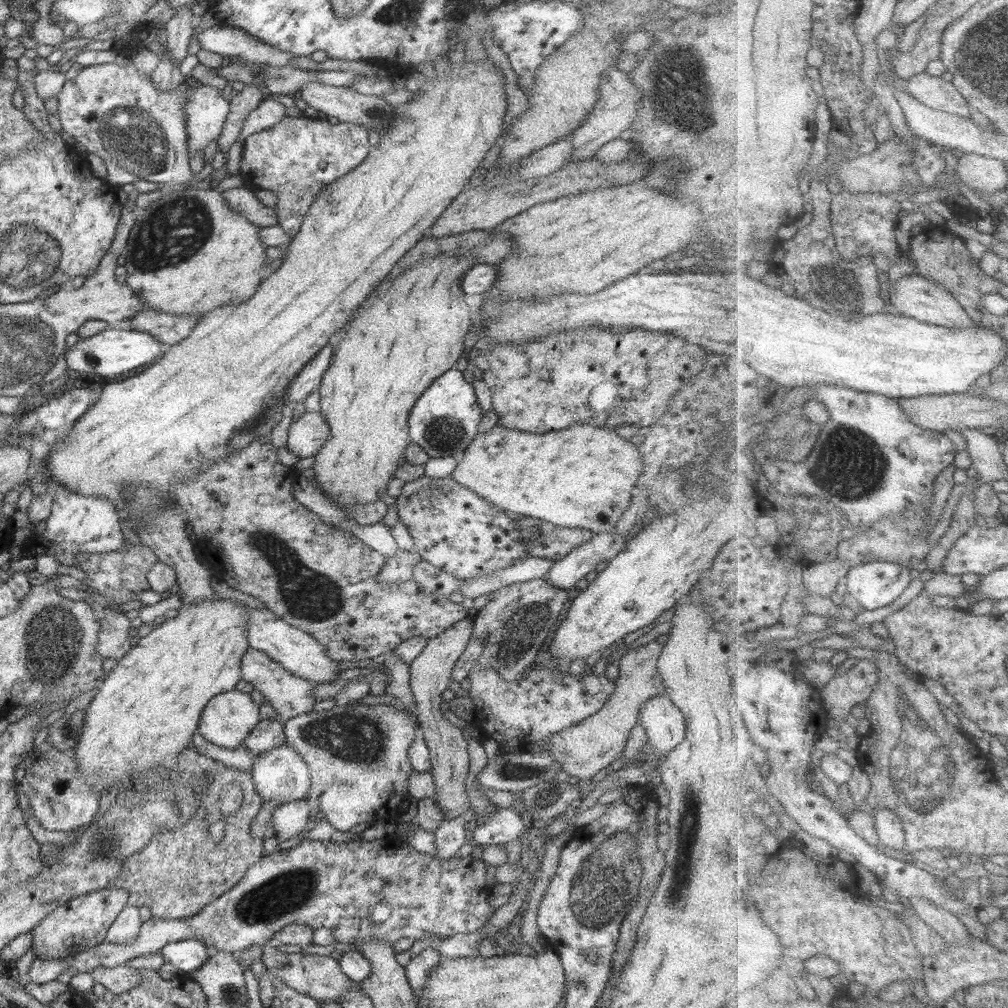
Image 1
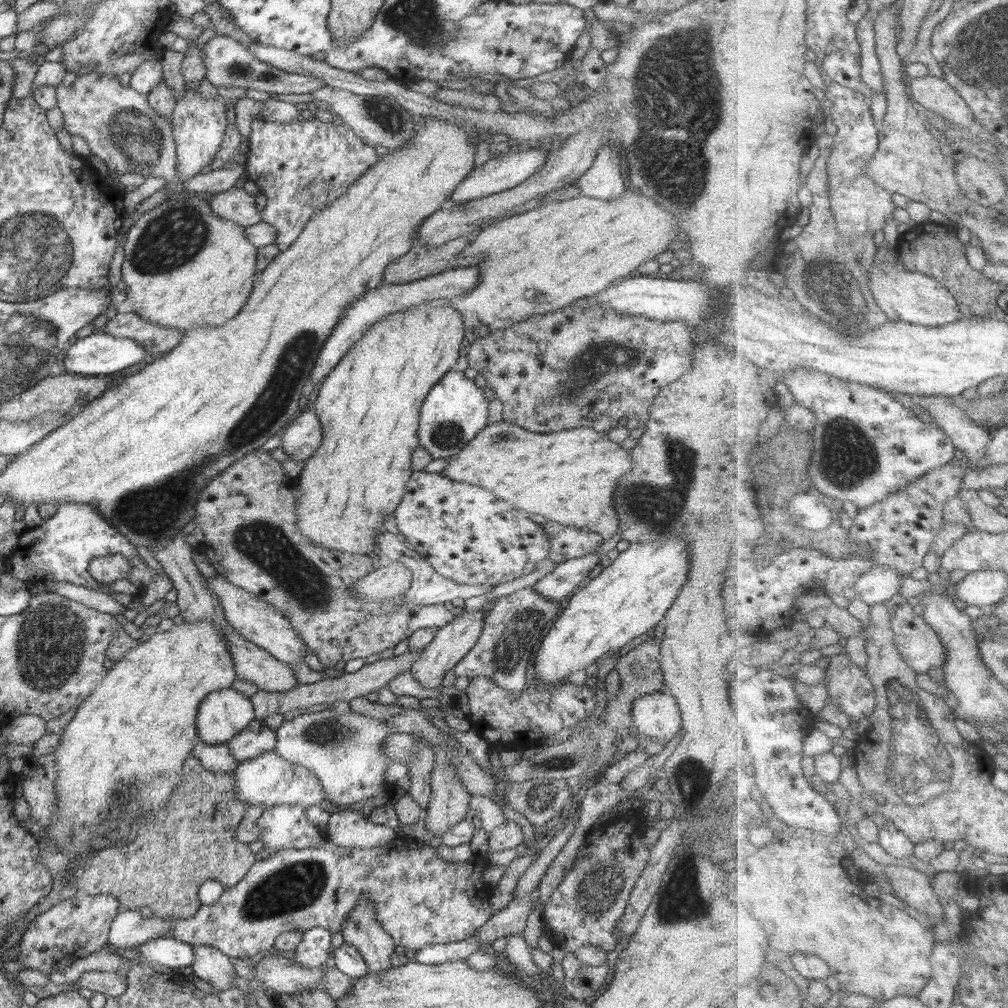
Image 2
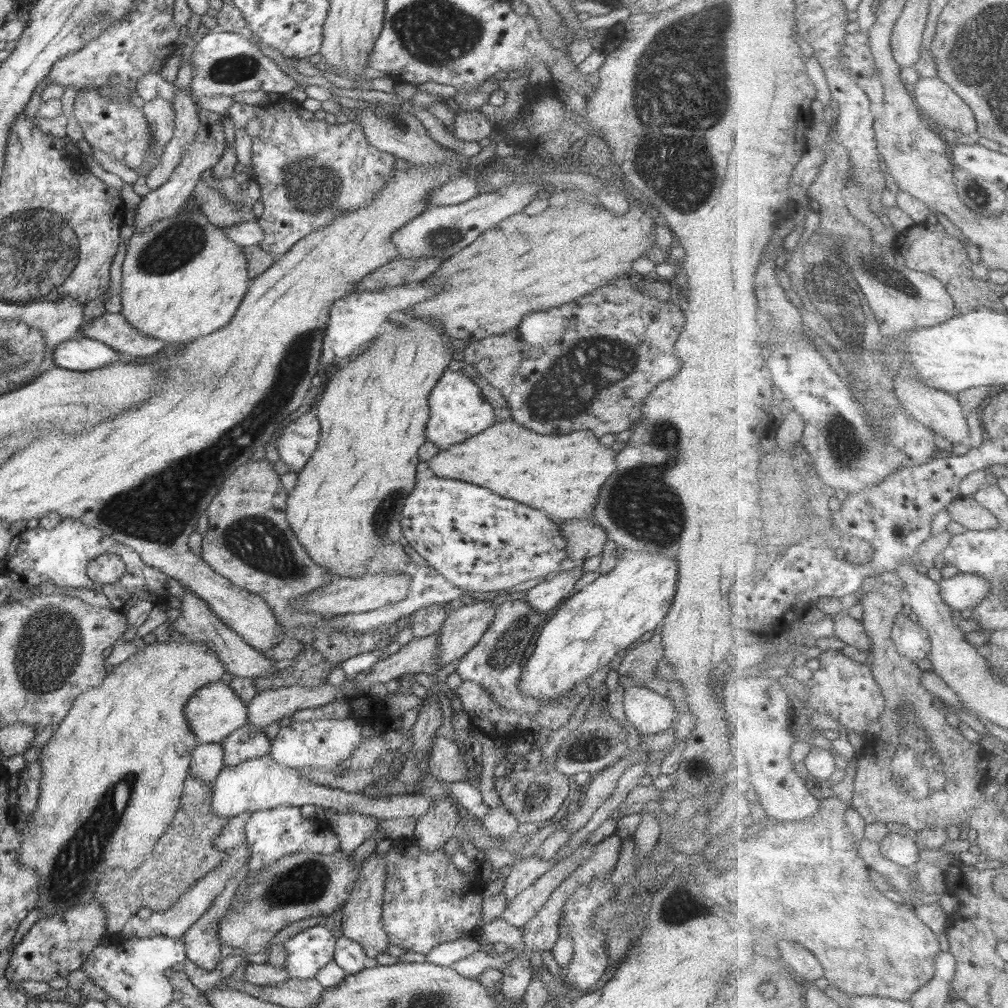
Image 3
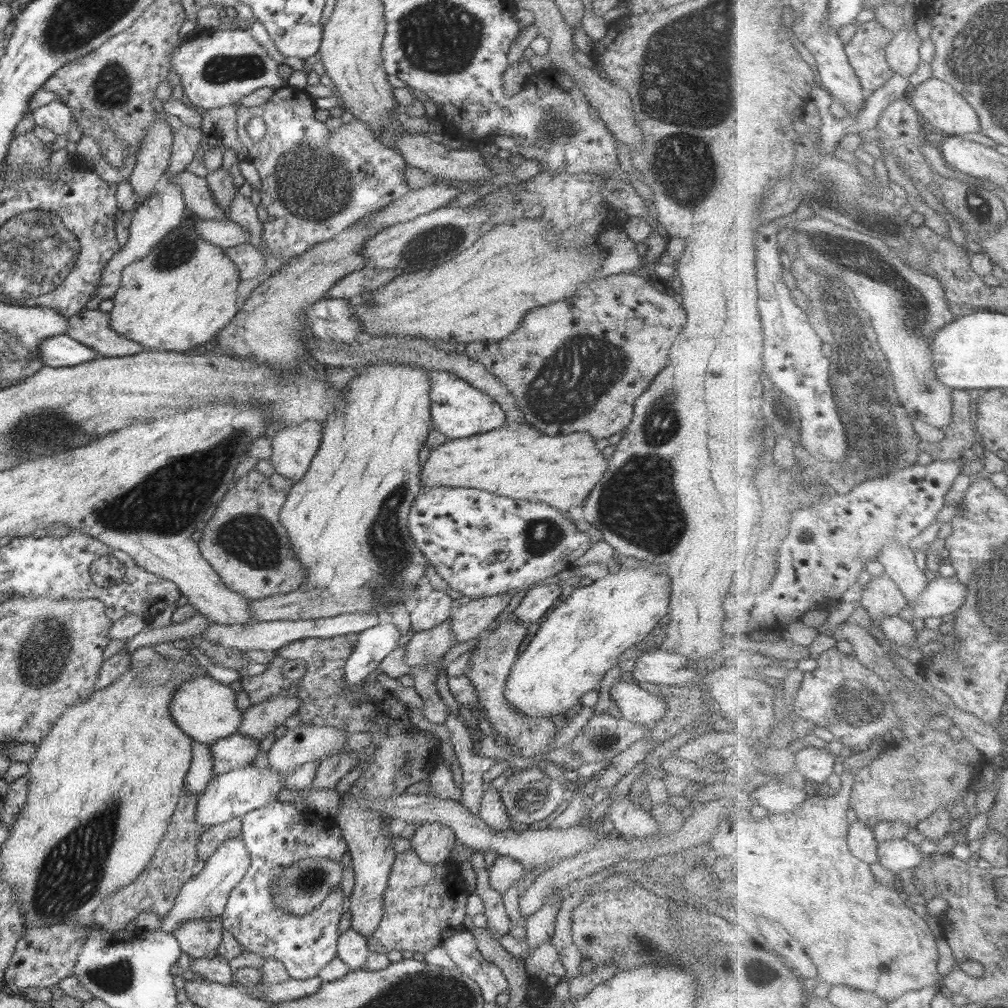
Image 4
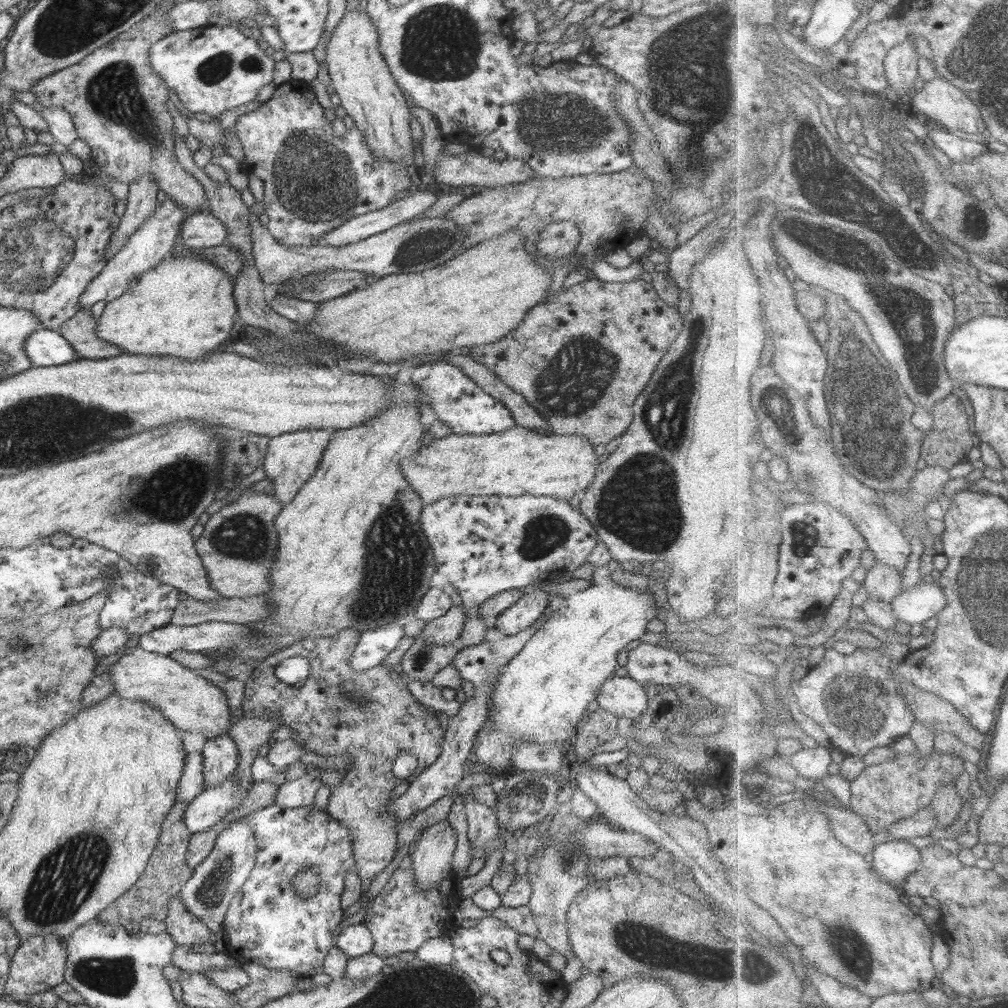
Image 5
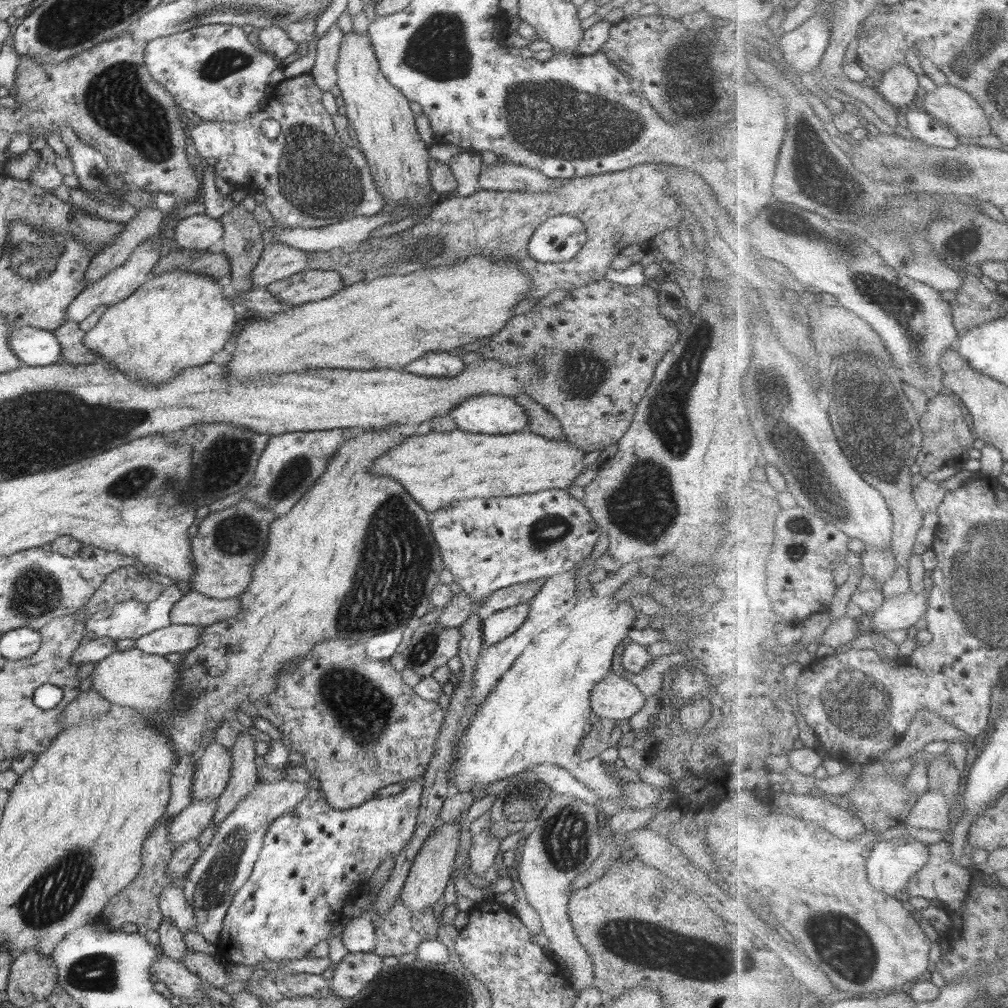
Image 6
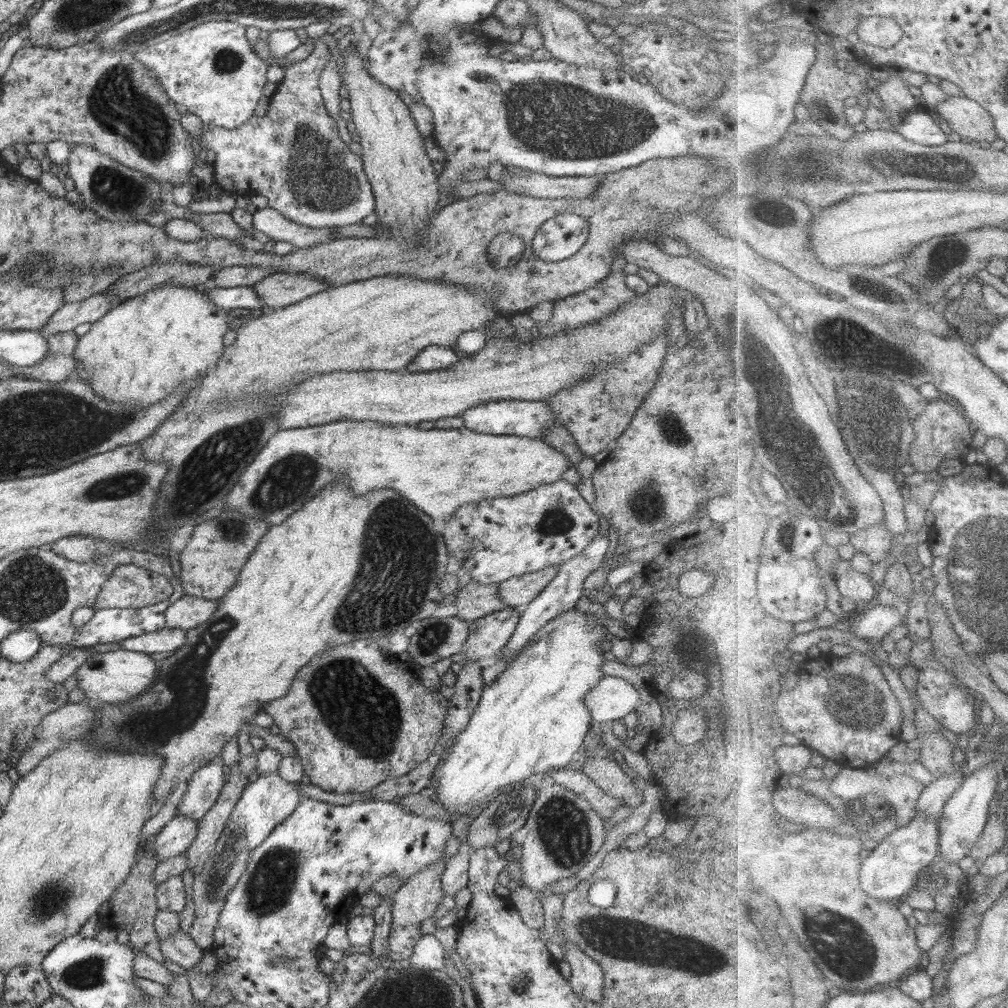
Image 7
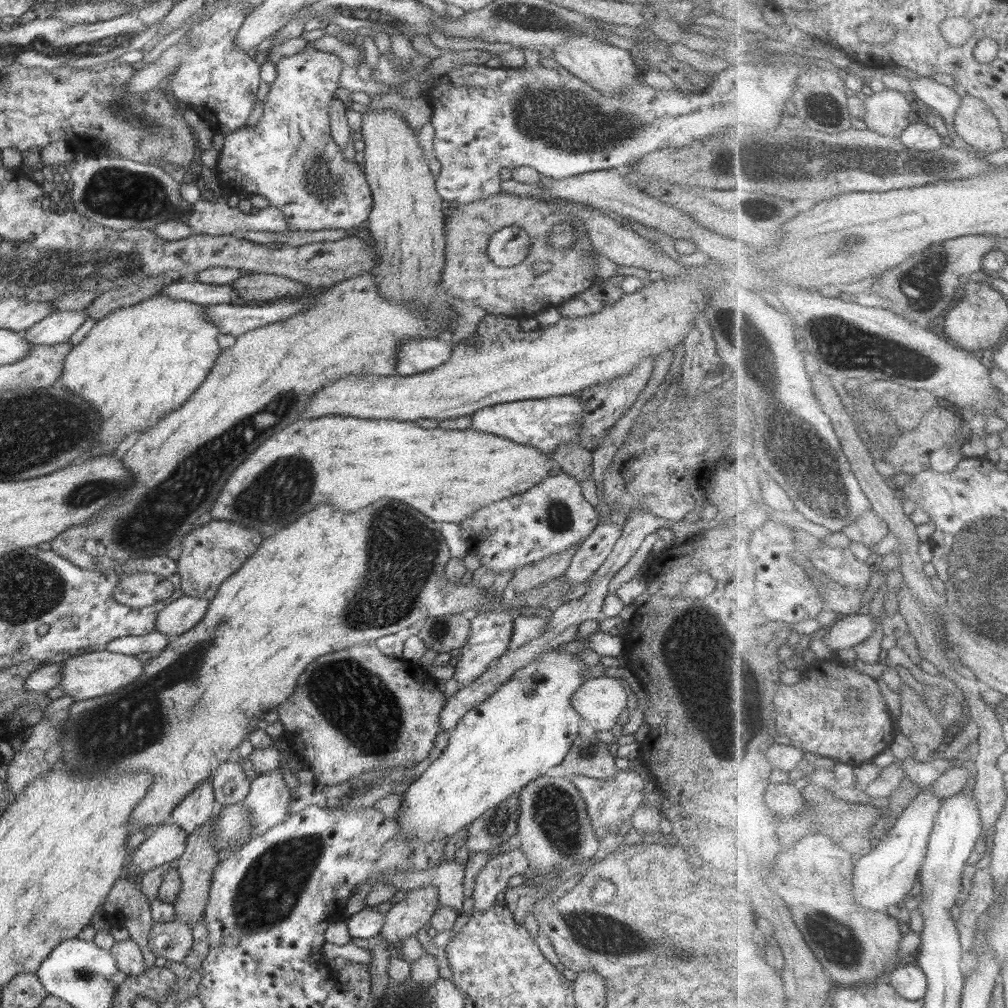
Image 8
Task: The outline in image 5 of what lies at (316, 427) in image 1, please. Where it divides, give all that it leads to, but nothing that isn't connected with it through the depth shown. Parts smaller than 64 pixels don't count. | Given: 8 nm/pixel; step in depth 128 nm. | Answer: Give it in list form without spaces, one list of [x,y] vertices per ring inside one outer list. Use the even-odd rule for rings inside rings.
[[[298,430],[280,434],[270,440],[262,465],[266,478],[274,483],[274,497],[283,503],[283,506],[290,503],[300,487],[314,475],[320,463],[320,457],[329,444],[328,438],[331,434],[332,431],[329,430]]]

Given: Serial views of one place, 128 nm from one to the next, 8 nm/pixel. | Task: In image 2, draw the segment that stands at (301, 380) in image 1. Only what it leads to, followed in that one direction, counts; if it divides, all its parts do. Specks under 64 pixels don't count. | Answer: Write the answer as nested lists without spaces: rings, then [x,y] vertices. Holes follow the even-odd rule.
[[[458,267],[442,271],[437,275],[428,275],[427,277],[406,283],[406,284],[381,284],[378,288],[366,290],[360,299],[355,299],[347,307],[342,321],[335,327],[332,335],[326,340],[324,347],[318,353],[313,370],[309,377],[309,383],[316,385],[325,378],[342,361],[342,358],[348,353],[348,350],[362,336],[367,335],[371,327],[377,322],[394,312],[407,310],[410,307],[419,307],[426,302],[432,302],[436,299],[448,301],[452,296],[462,296],[470,294],[470,290],[478,284],[478,268]]]

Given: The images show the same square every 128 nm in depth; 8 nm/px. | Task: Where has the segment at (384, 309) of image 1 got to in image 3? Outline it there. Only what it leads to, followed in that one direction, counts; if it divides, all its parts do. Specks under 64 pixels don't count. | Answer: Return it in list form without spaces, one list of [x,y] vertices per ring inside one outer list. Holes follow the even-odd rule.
[[[422,317],[409,318],[400,328],[396,328],[396,332],[382,334],[380,338],[372,340],[364,351],[355,353],[354,358],[340,365],[340,370],[330,378],[328,385],[322,388],[322,398],[317,401],[314,411],[321,426],[321,436],[318,447],[306,466],[298,471],[298,481],[292,491],[289,492],[286,505],[286,520],[294,531],[298,541],[302,547],[306,549],[306,553],[310,555],[310,559],[316,564],[328,569],[331,574],[339,577],[358,578],[366,574],[406,574],[411,573],[410,564],[412,560],[404,550],[407,544],[406,538],[402,534],[402,524],[400,524],[400,513],[404,506],[404,501],[410,495],[411,490],[416,486],[416,466],[420,461],[418,458],[418,450],[427,442],[425,436],[425,427],[430,418],[429,398],[432,389],[438,385],[442,374],[449,368],[455,366],[453,361],[453,351],[448,347],[451,341],[441,328],[441,324],[431,320],[423,320]]]

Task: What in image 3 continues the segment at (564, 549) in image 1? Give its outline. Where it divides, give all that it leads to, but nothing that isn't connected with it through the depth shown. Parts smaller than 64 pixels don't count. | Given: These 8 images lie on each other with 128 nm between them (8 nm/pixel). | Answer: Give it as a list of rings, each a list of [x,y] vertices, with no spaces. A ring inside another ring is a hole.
[[[588,520],[560,521],[560,532],[568,542],[566,543],[568,558],[577,563],[602,553],[608,540],[606,531]]]

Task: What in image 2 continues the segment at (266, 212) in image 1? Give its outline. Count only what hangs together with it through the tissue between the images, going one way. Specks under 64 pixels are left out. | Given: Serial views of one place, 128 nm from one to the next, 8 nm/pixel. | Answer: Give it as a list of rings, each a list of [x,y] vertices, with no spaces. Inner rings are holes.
[[[232,187],[213,194],[208,203],[216,216],[248,227],[262,222],[262,215],[256,207],[254,198],[243,188]]]

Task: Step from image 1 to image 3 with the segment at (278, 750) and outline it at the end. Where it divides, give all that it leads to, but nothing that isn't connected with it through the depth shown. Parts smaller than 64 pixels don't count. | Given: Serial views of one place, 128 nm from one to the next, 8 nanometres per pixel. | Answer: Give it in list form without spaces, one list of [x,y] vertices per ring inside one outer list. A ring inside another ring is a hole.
[[[268,754],[244,761],[236,766],[224,766],[213,780],[211,797],[212,813],[219,818],[232,818],[250,812],[273,810],[279,807],[302,807],[314,805],[328,813],[356,813],[372,816],[378,820],[394,818],[417,818],[419,820],[430,808],[430,798],[423,795],[368,797],[362,793],[348,793],[309,782],[300,769],[283,767]]]

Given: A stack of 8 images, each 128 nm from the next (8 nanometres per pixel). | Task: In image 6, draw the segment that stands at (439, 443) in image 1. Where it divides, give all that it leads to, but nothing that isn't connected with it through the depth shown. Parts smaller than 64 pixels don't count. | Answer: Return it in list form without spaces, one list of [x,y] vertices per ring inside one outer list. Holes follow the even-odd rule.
[[[455,351],[430,352],[424,355],[410,362],[402,371],[424,377],[454,378],[464,370],[464,362]],[[482,393],[450,410],[458,429],[473,434],[510,434],[528,430],[528,414],[512,397]]]

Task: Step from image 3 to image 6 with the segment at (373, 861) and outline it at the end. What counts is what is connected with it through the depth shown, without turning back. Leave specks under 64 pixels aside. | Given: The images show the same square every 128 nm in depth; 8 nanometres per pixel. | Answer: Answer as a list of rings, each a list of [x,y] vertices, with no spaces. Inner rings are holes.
[[[337,638],[329,641],[320,642],[306,653],[306,656],[295,660],[290,667],[282,669],[282,673],[278,673],[278,681],[276,687],[272,691],[264,694],[258,699],[246,701],[242,703],[241,709],[252,719],[266,718],[281,732],[281,741],[294,752],[299,752],[304,761],[302,766],[306,767],[311,772],[312,779],[319,780],[321,783],[321,793],[324,799],[327,800],[329,806],[335,810],[351,810],[352,808],[361,806],[363,803],[369,802],[377,798],[377,792],[391,784],[402,784],[407,781],[414,781],[422,778],[428,770],[428,764],[432,760],[432,754],[436,750],[436,742],[438,734],[444,722],[445,713],[437,700],[424,700],[420,698],[414,688],[408,686],[403,679],[402,674],[396,671],[389,660],[370,660],[366,654],[366,644],[363,639],[356,638]]]

